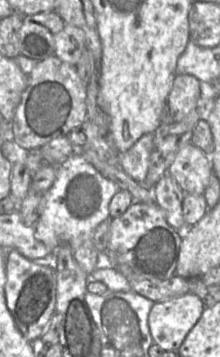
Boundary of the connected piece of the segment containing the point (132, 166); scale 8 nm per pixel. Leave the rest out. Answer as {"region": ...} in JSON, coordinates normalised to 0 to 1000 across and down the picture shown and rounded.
{"region":[[[700,375],[645,378],[573,426],[541,429],[541,462],[623,513],[650,513],[677,468],[677,445],[700,415]]]}

